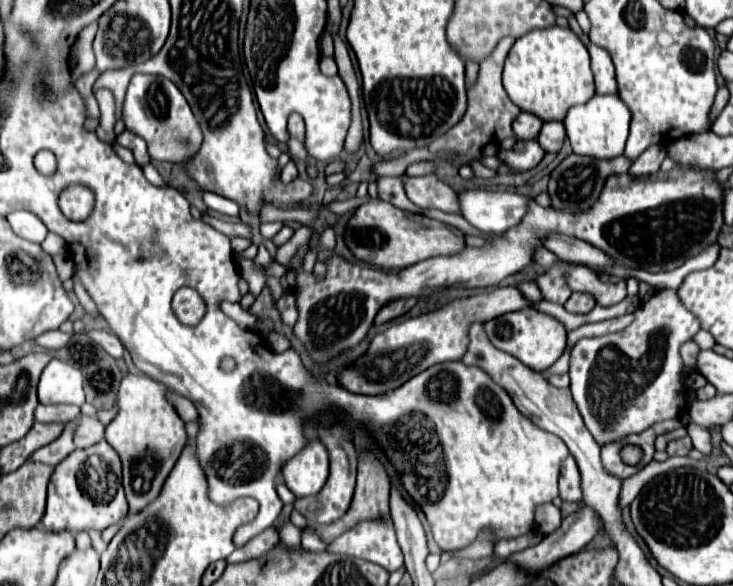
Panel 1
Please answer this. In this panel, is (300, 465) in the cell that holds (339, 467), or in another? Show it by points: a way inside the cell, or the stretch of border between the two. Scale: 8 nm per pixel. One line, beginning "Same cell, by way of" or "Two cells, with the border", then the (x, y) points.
Two cells, with the border (297, 498), (316, 496), (328, 482), (330, 472), (329, 455), (324, 442), (321, 440)

